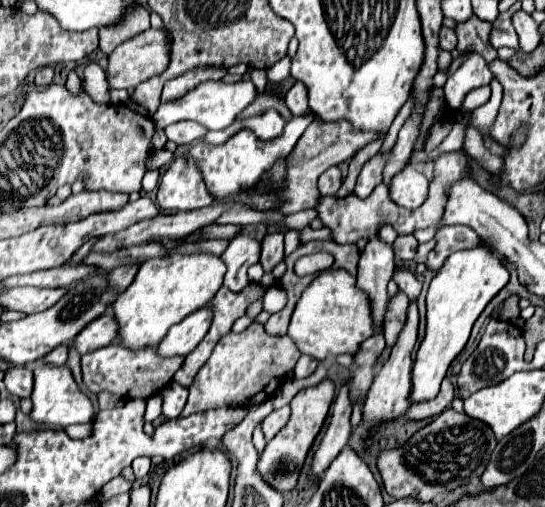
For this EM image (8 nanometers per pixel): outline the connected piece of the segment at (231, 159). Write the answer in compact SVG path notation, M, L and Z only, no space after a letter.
M302 115L302 117L292 117L288 123L286 123L286 129L284 133L278 137L278 139L272 139L272 141L260 141L252 131L244 129L244 131L238 131L234 137L230 137L226 143L222 145L210 145L206 141L196 141L190 149L190 155L194 159L198 159L200 163L200 169L202 169L202 175L204 175L204 181L208 185L208 191L218 199L218 197L226 197L230 193L236 193L236 191L246 191L250 189L256 179L260 179L260 175L264 171L268 171L278 159L286 157L296 141L302 137L304 129L312 123L312 117L310 115Z

